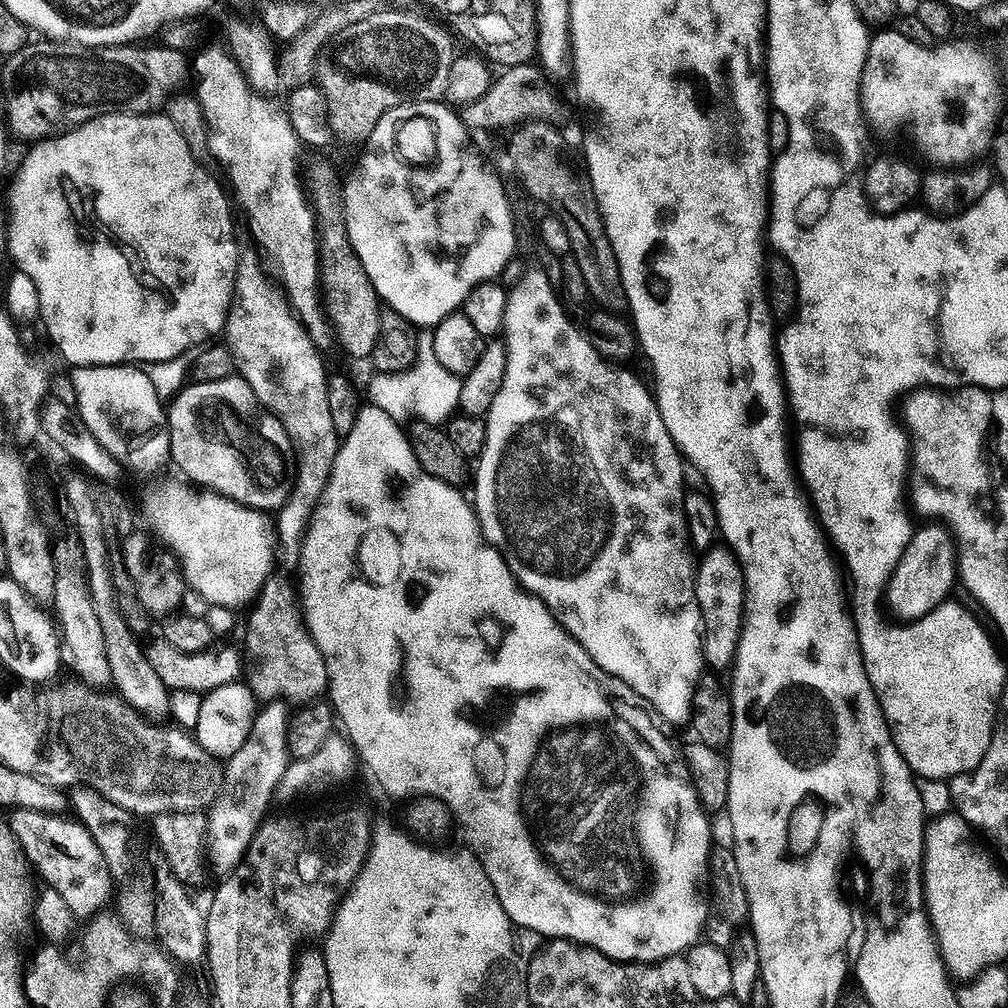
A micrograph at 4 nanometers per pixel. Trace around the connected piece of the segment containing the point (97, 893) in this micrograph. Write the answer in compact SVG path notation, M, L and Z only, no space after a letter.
M22 808L11 813L10 831L18 845L19 851L36 867L36 872L45 881L47 887L58 892L66 902L73 917L91 917L99 913L104 903L109 903L114 890L114 880L108 871L102 854L90 834L79 820L64 814L39 812Z

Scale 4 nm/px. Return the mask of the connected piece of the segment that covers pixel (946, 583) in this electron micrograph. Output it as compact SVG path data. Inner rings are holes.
M928 522L925 528L920 528L911 533L908 537L908 544L902 550L901 557L898 558L897 566L892 572L892 576L888 580L886 591L886 604L897 611L901 621L910 622L919 616L924 616L949 599L952 583L955 585L958 580L958 557L956 554L956 546L952 538L951 532L947 527L941 526L936 522Z

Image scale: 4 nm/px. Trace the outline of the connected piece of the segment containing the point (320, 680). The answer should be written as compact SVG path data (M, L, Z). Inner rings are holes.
M277 570L268 574L250 611L248 652L256 665L246 684L253 695L264 702L281 699L296 706L323 697L328 687L326 662L304 624L304 613L293 577L291 580Z

